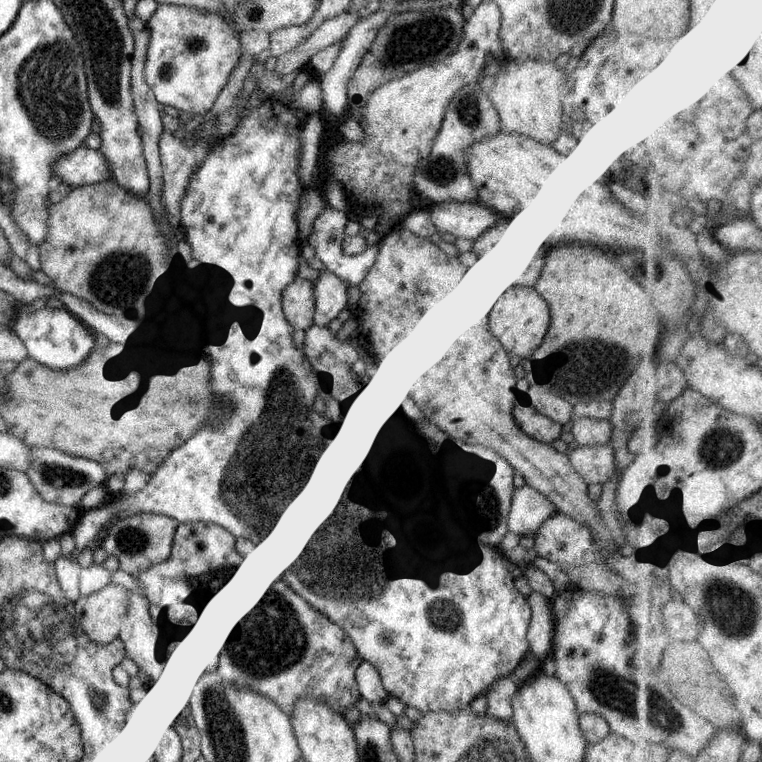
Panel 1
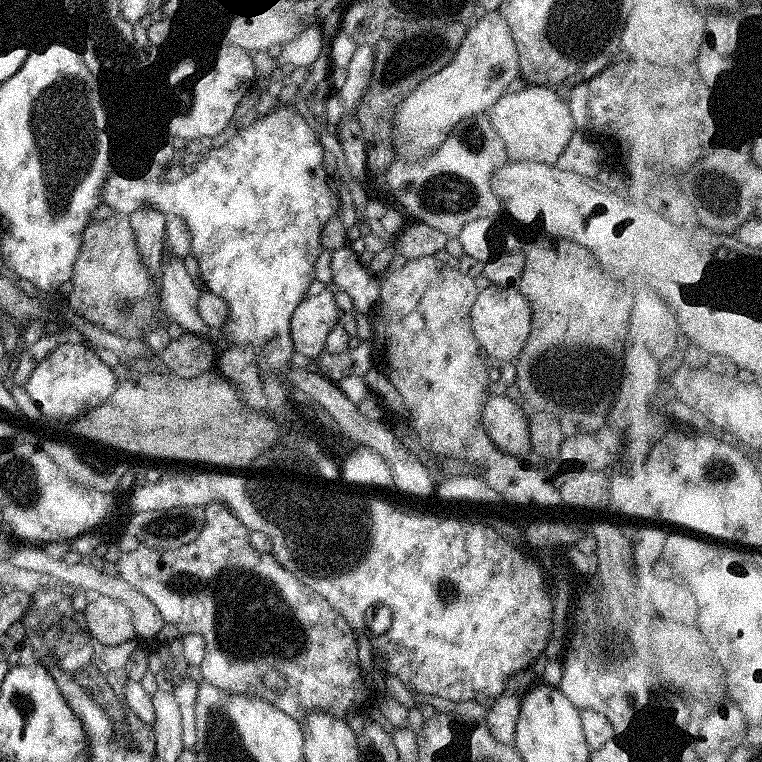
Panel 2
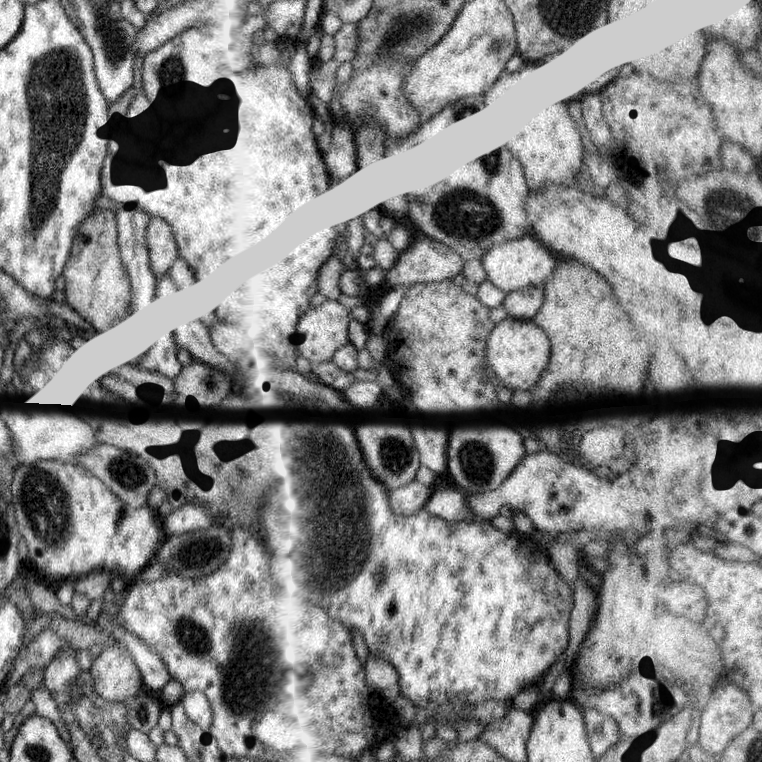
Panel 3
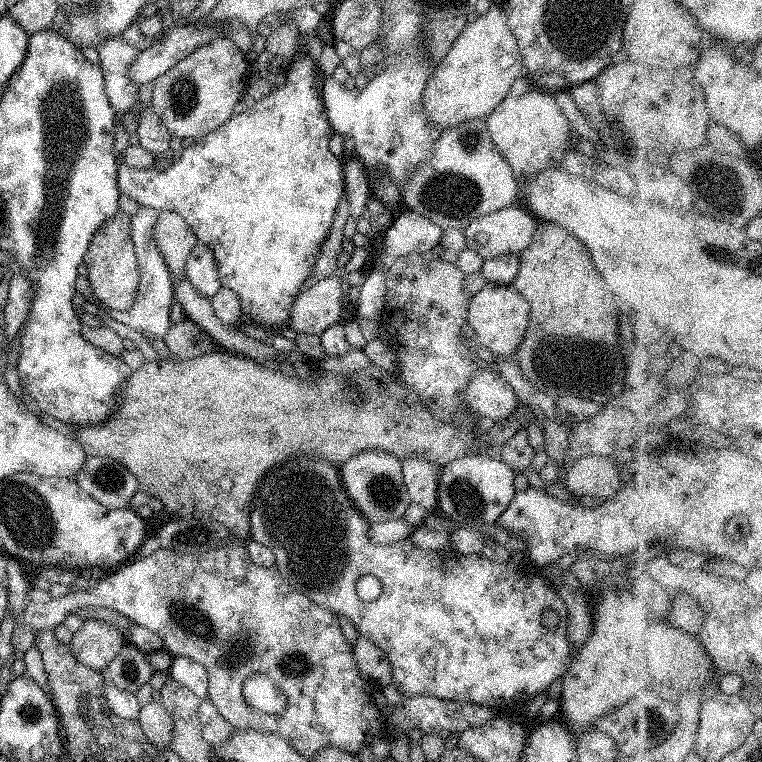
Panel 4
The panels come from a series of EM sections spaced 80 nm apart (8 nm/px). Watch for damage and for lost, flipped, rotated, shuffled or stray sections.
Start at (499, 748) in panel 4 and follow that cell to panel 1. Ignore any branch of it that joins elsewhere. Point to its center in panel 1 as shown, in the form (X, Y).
(500, 697)

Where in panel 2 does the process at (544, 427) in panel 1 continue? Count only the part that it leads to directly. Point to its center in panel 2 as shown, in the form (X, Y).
(507, 425)

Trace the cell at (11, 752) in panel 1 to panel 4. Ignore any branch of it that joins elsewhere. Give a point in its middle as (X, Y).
(27, 729)

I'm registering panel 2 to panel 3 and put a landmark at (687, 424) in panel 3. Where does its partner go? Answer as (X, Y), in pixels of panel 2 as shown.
(661, 460)

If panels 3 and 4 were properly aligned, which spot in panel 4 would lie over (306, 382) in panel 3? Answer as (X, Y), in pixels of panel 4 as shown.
(295, 358)

